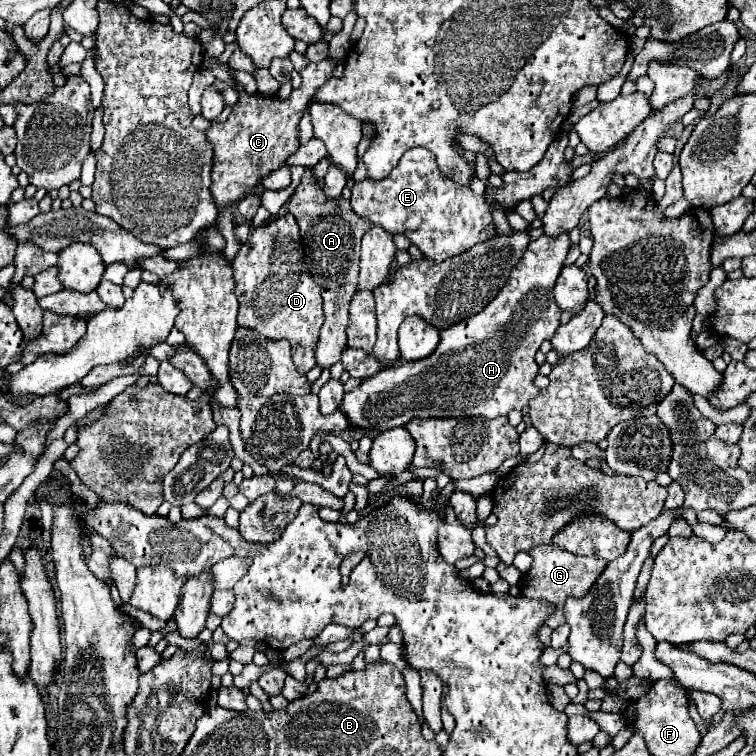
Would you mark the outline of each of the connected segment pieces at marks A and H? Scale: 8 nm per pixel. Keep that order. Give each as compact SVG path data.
M308 170L302 178L302 184L296 188L296 192L290 198L288 204L288 212L292 212L292 216L296 218L298 226L300 226L300 236L302 236L302 246L304 246L304 262L308 264L308 272L312 276L314 282L320 284L322 288L322 298L324 298L324 324L320 328L320 340L316 342L316 366L320 368L330 368L336 362L340 362L340 354L346 348L346 332L344 328L348 326L348 304L354 296L354 292L358 290L358 262L360 262L360 240L364 236L364 232L368 232L368 220L358 216L352 206L350 200L346 198L326 198L324 190L320 188L320 184L312 178L312 172Z
M562 232L560 236L548 236L548 234L542 234L538 240L534 240L528 250L524 252L522 260L516 264L516 268L512 270L508 282L504 284L504 288L500 290L500 296L496 296L496 300L492 300L492 304L488 304L488 308L484 308L484 312L478 312L476 316L472 316L472 320L464 320L464 324L456 324L452 328L446 328L444 332L440 332L440 344L436 348L436 352L432 352L432 356L424 358L424 360L418 360L416 364L396 364L392 368L386 368L384 372L378 372L370 378L366 378L358 388L354 388L352 392L346 392L344 394L344 400L342 400L342 406L340 410L346 412L346 416L350 416L352 424L356 424L358 428L380 428L380 432L388 430L388 428L398 428L398 426L406 426L406 422L410 418L458 418L458 416L482 416L482 418L498 418L498 416L506 416L510 410L524 410L528 406L528 402L540 392L538 386L534 386L534 376L538 374L538 364L534 360L534 354L536 350L540 348L540 344L544 340L550 340L556 332L556 328L560 326L560 308L558 304L554 302L554 284L556 284L556 278L564 266L564 260L566 260L566 254L570 250L570 236L568 232Z

